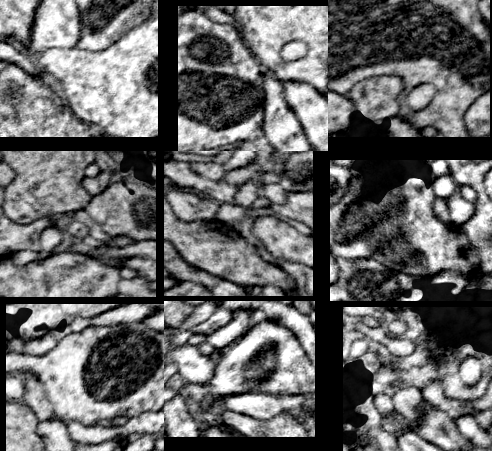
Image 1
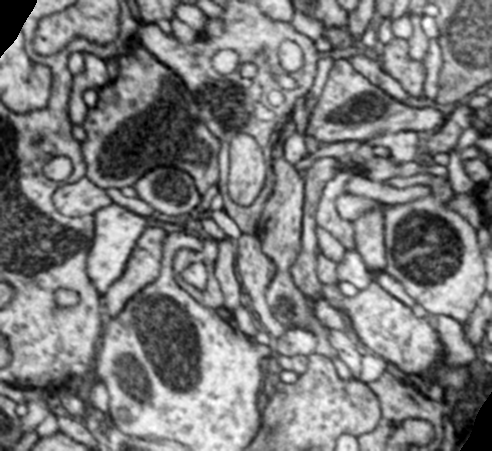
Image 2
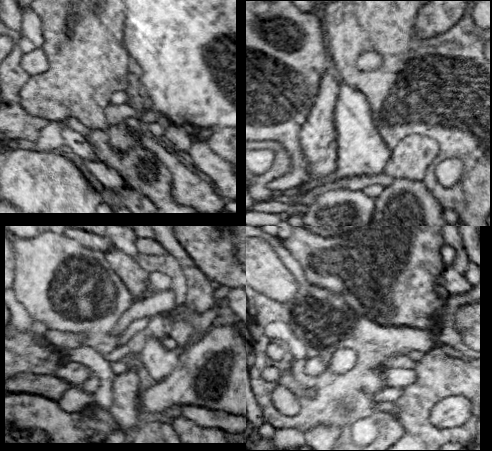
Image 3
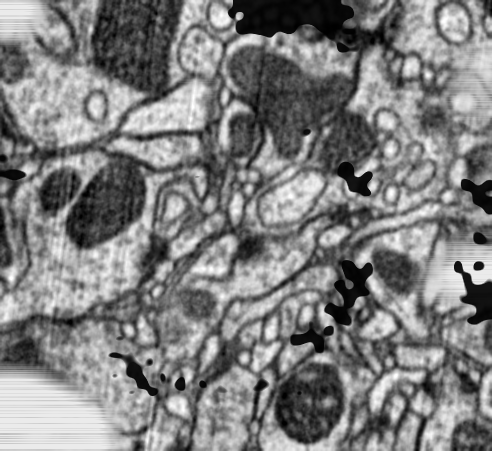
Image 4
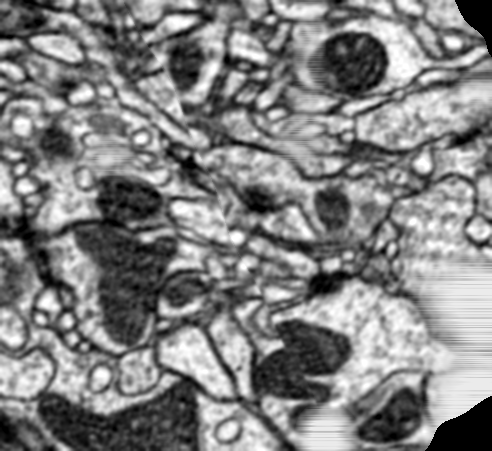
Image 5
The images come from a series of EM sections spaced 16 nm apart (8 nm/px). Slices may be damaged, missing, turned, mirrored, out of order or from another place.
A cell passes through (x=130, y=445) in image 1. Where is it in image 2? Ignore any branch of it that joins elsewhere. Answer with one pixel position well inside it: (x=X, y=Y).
(x=480, y=170)

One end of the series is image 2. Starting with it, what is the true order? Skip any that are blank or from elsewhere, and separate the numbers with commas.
2, 3, 4, 5, 1

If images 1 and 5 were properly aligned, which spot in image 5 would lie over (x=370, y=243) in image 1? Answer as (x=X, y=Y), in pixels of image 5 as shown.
(x=136, y=245)

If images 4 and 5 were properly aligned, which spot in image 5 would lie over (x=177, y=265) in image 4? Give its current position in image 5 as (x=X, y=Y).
(x=318, y=256)

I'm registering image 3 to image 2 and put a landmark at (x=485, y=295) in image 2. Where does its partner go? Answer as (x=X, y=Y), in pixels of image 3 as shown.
(x=11, y=282)

